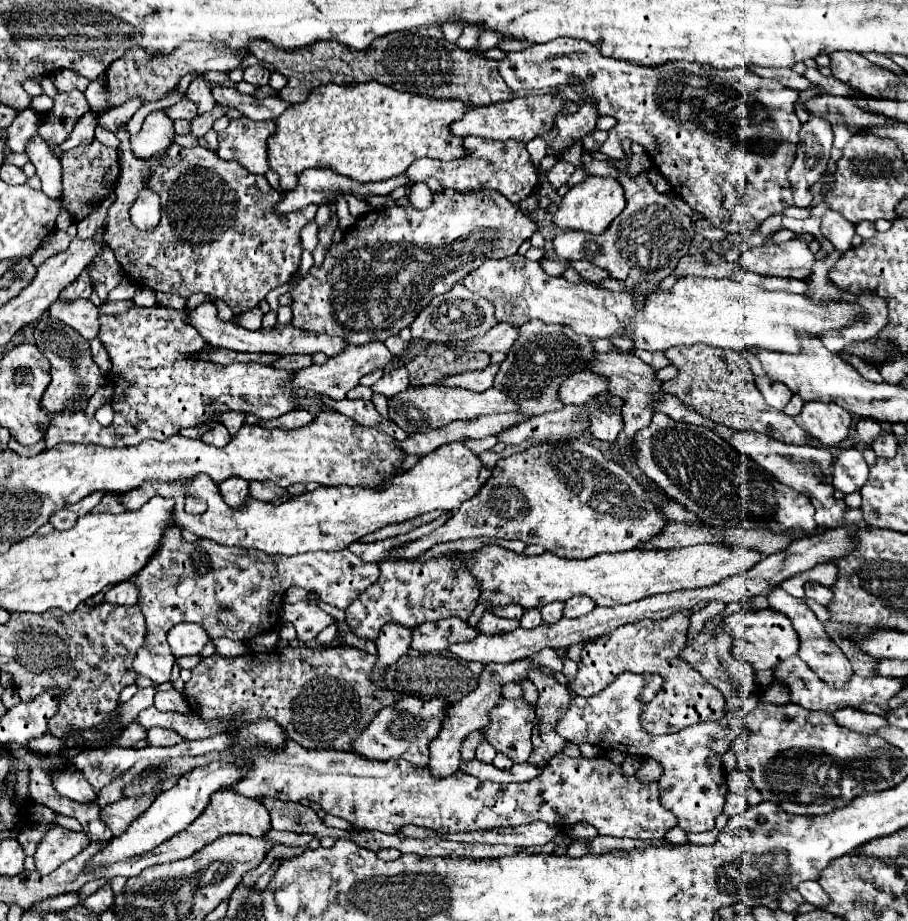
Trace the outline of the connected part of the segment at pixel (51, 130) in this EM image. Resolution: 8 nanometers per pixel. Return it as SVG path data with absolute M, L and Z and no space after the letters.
M56 91L54 107L42 115L38 133L48 145L60 145L68 139L76 119L88 111L90 105L82 91Z

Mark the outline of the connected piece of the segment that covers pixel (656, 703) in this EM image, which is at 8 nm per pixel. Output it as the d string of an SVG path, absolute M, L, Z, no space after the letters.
M688 611L676 613L670 619L662 621L636 621L614 629L608 635L602 635L596 641L588 641L582 649L582 659L578 663L578 673L574 679L574 691L582 697L590 697L600 693L608 683L612 683L622 671L644 673L652 671L662 675L664 687L656 697L646 705L642 719L644 729L656 735L676 733L684 727L716 721L724 715L724 697L712 687L688 661L680 657L680 649L686 645L686 629L688 629Z

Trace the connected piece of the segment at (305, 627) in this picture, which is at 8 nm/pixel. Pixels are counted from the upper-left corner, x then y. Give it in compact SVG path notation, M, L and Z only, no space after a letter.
M294 603L282 607L282 621L290 621L296 627L300 641L312 641L322 629L334 623L334 619L322 611L318 605L310 603Z

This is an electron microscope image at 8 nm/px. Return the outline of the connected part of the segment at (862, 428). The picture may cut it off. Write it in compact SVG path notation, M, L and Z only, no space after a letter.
M858 419L856 423L856 439L864 445L870 445L876 437L882 435L882 427L876 421L868 421L868 419Z

